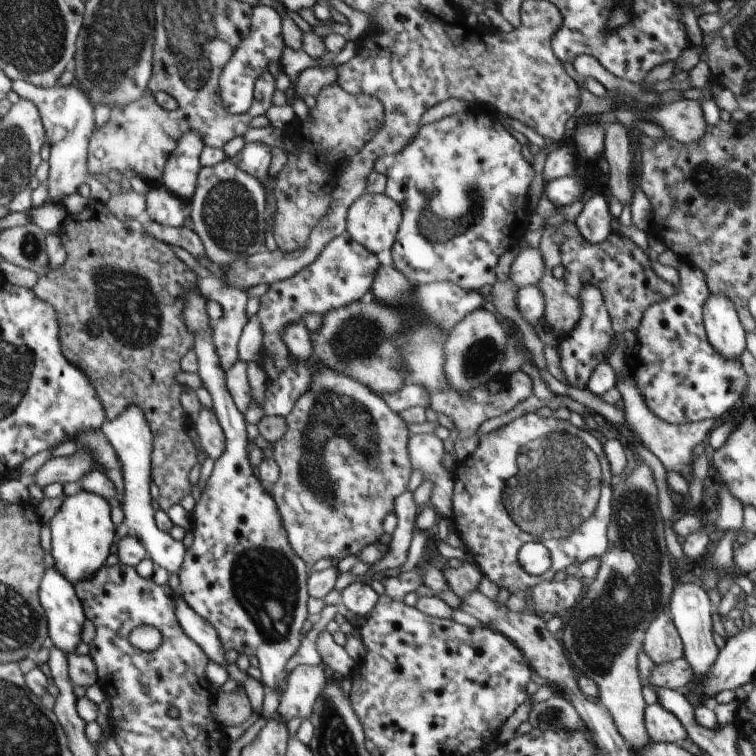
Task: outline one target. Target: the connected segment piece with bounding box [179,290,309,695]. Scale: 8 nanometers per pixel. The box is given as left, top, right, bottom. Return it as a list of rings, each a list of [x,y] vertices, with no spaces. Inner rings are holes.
[[[184,292],[184,322],[194,334],[194,352],[198,358],[198,376],[204,388],[212,396],[212,410],[217,416],[225,434],[225,449],[222,456],[214,461],[214,469],[201,492],[200,500],[195,502],[193,516],[193,542],[186,549],[184,562],[179,570],[180,590],[188,606],[197,612],[218,632],[218,638],[227,650],[258,658],[261,670],[261,683],[282,694],[286,688],[286,662],[298,652],[302,642],[302,626],[309,618],[307,613],[308,588],[307,571],[304,560],[292,550],[288,534],[282,526],[282,518],[274,498],[270,496],[262,482],[250,466],[246,420],[234,405],[232,396],[226,388],[226,376],[220,368],[220,360],[214,348],[213,323],[206,312],[207,299],[199,292]]]

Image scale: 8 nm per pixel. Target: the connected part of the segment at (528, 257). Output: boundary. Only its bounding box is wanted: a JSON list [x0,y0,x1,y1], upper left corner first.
[509,246,546,287]

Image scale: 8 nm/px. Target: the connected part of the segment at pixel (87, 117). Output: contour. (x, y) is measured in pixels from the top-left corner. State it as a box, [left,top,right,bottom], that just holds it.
[12,81,94,206]

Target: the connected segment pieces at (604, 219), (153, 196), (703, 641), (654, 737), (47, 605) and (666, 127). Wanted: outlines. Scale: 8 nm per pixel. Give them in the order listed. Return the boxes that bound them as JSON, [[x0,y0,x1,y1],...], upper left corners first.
[[575,191,614,245],[145,184,190,227],[669,569,719,680],[644,704,687,743],[40,567,86,656],[647,99,708,144]]

